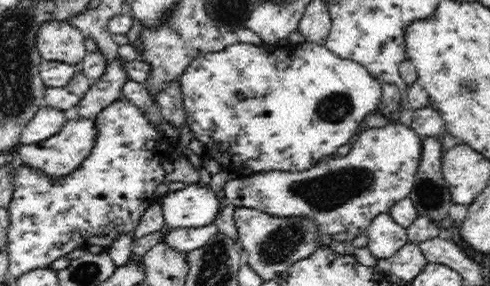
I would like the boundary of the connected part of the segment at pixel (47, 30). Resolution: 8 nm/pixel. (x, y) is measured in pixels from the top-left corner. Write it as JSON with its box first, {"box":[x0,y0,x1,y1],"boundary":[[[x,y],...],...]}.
{"box":[35,21,85,66],"boundary":[[[47,21],[37,31],[35,41],[42,60],[59,61],[79,66],[85,54],[85,36],[79,28],[62,21]]]}

